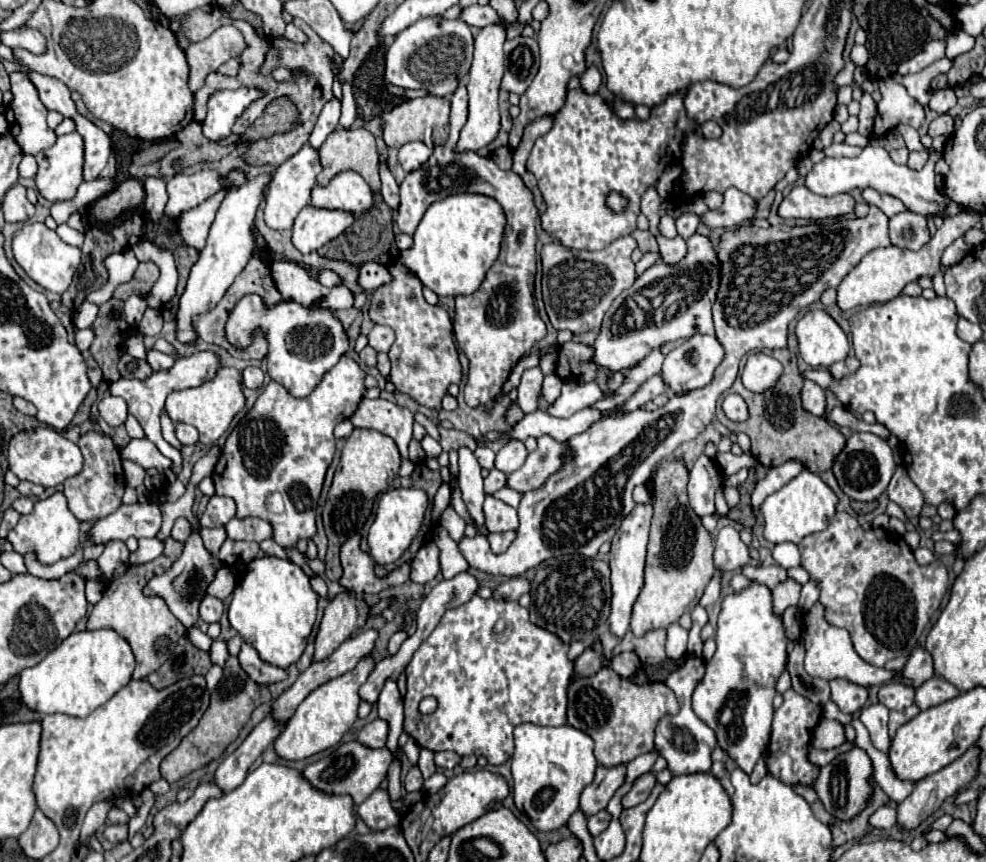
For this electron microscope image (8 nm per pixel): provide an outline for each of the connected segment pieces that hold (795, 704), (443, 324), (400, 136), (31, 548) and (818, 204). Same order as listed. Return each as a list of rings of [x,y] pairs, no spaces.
[[[787,689],[783,693],[783,703],[773,715],[771,743],[765,753],[767,769],[769,769],[769,773],[773,773],[773,777],[777,777],[779,781],[785,781],[787,785],[795,785],[795,783],[813,785],[813,781],[817,779],[819,767],[815,767],[813,763],[807,761],[807,745],[811,741],[813,727],[819,723],[819,715],[821,715],[819,705],[811,703],[807,697],[795,693],[793,689]]]
[[[397,261],[397,265],[389,267],[393,281],[389,285],[379,287],[373,297],[371,297],[371,307],[369,307],[369,317],[375,323],[381,325],[389,325],[397,339],[393,343],[393,347],[389,349],[389,359],[391,359],[391,381],[395,383],[397,391],[413,397],[419,405],[431,407],[441,411],[441,399],[447,395],[447,389],[451,383],[461,383],[463,377],[463,367],[459,363],[459,353],[453,341],[453,325],[451,319],[447,315],[447,311],[441,305],[429,305],[421,293],[423,285],[417,279],[417,275],[413,275],[409,269],[405,269],[405,265],[401,265]]]
[[[427,95],[423,99],[407,99],[381,115],[383,119],[383,139],[387,147],[403,147],[411,141],[423,141],[427,147],[435,147],[447,141],[449,135],[449,99]]]
[[[55,493],[47,499],[41,499],[35,503],[35,511],[29,515],[21,515],[19,523],[9,531],[7,541],[11,541],[13,549],[21,555],[35,553],[35,559],[43,565],[57,563],[77,551],[81,545],[81,535],[79,535],[79,521],[73,517],[73,513],[67,507],[65,495]]]
[[[793,187],[791,193],[783,199],[779,207],[779,215],[783,219],[809,219],[819,221],[827,217],[841,217],[853,213],[855,199],[849,193],[835,195],[835,197],[819,197],[811,193],[807,187]]]

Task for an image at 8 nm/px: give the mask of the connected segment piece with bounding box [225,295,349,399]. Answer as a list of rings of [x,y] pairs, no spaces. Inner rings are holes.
[[[257,295],[243,297],[225,325],[227,339],[235,347],[245,347],[249,345],[249,341],[253,341],[253,329],[257,327],[265,329],[269,341],[269,353],[267,353],[269,377],[279,385],[283,385],[289,391],[289,395],[297,399],[311,395],[313,389],[321,383],[323,375],[333,365],[337,365],[341,355],[345,355],[349,349],[347,335],[333,313],[317,307],[305,309],[295,301],[283,301],[273,309],[265,309],[261,297]]]

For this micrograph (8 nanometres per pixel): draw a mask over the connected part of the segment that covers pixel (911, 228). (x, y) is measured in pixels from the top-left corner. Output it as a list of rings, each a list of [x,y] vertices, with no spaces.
[[[899,213],[889,219],[889,237],[891,245],[901,247],[901,249],[911,249],[919,251],[929,239],[929,227],[927,227],[927,217],[919,213]]]

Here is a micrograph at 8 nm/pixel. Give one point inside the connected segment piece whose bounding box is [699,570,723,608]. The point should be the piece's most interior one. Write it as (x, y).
(711, 595)

